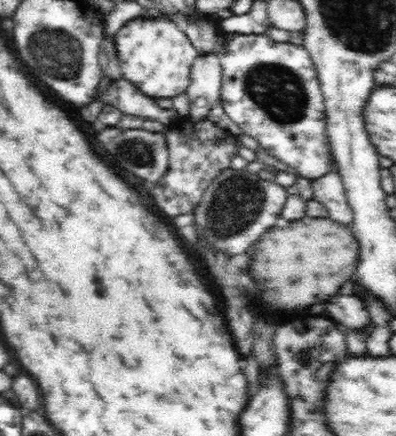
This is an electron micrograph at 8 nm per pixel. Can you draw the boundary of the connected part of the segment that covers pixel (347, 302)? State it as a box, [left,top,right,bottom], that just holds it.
[325,290,371,331]

